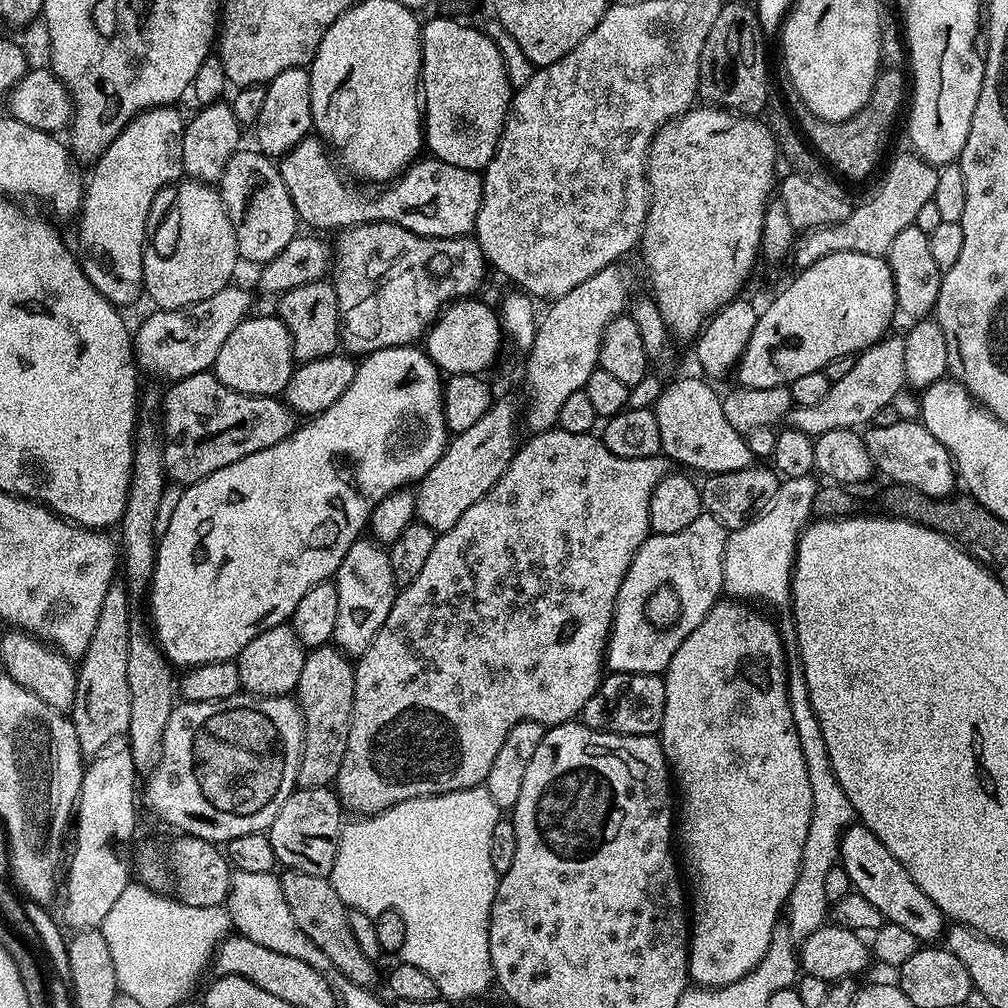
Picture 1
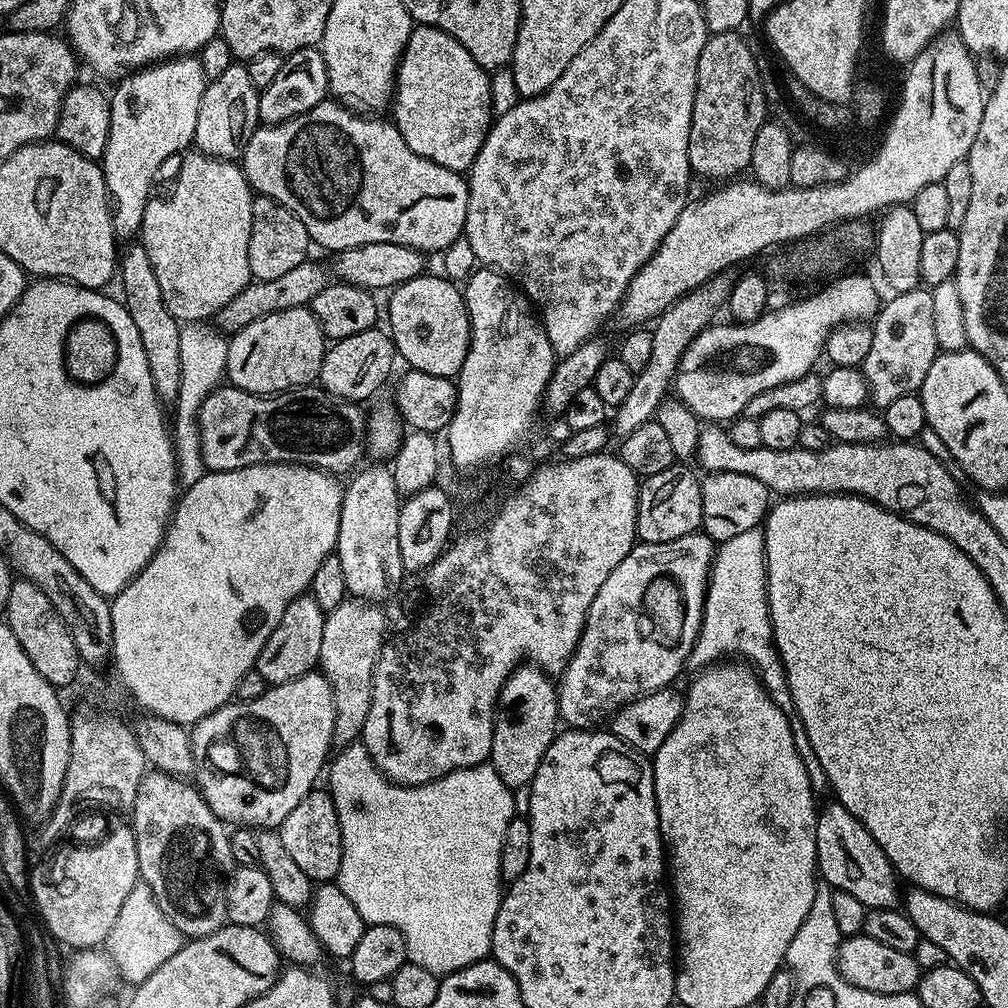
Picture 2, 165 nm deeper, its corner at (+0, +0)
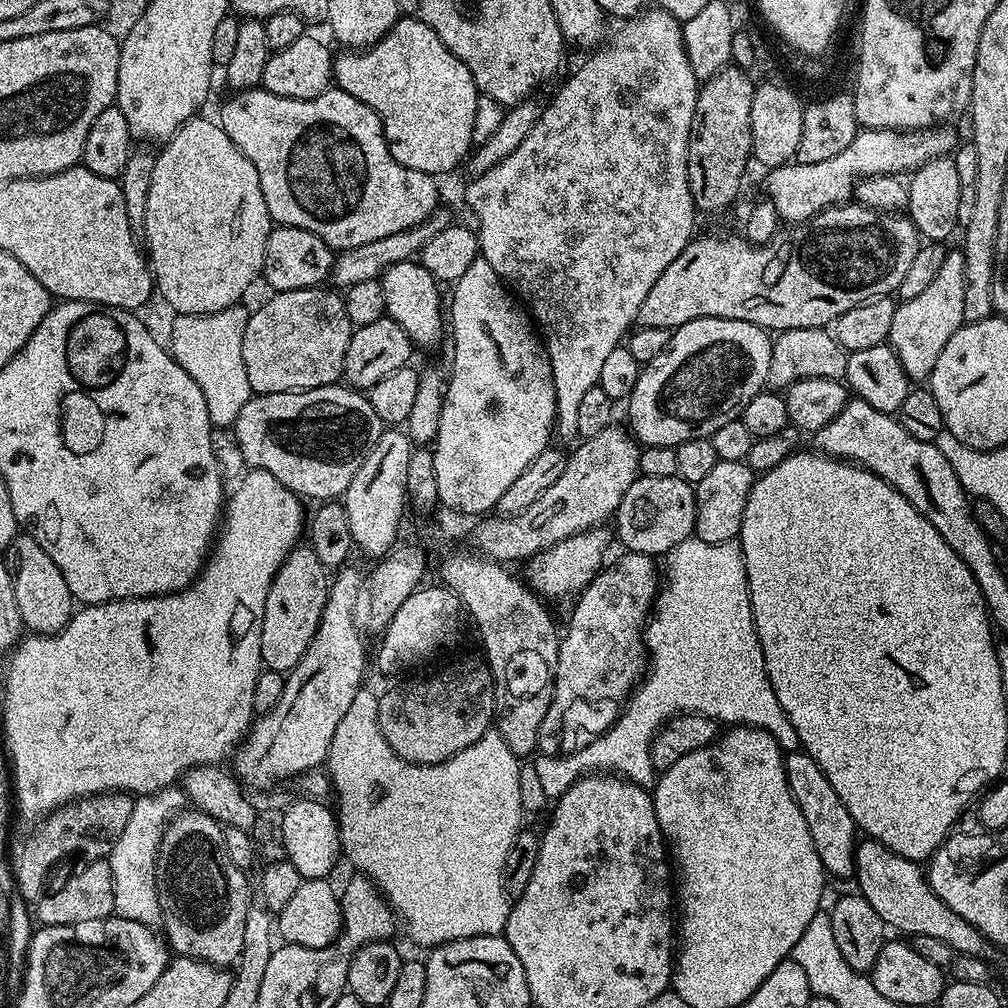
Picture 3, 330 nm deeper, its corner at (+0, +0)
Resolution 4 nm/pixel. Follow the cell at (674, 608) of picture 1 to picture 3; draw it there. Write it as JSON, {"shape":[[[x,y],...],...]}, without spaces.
{"shape":[[[625,551],[624,557],[617,564],[609,563],[597,572],[596,577],[586,585],[579,593],[580,601],[576,604],[576,609],[572,612],[572,617],[568,620],[568,629],[563,629],[560,649],[558,650],[558,662],[556,663],[556,681],[552,687],[552,701],[546,710],[546,718],[542,718],[542,726],[538,726],[537,749],[546,756],[570,756],[579,748],[584,748],[594,738],[602,735],[612,723],[620,717],[625,704],[628,703],[629,696],[632,695],[637,684],[640,683],[648,666],[650,659],[644,647],[644,630],[648,622],[649,615],[654,607],[654,601],[658,591],[658,564],[651,556],[643,556],[637,552]]]}

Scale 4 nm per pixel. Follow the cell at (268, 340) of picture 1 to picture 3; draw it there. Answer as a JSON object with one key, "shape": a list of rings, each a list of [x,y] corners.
{"shape":[[[317,286],[286,290],[269,297],[257,312],[249,315],[246,334],[242,334],[242,362],[246,362],[246,378],[250,378],[253,393],[265,396],[275,392],[303,392],[305,388],[337,383],[344,375],[346,348],[350,346],[354,331],[354,325],[346,314],[344,296],[331,287]]]}

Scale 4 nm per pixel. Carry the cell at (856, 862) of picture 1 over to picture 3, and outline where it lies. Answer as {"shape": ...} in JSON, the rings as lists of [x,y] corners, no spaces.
{"shape":[[[792,750],[784,757],[786,766],[786,782],[790,786],[790,794],[794,794],[794,802],[798,802],[798,810],[802,810],[802,818],[806,818],[806,826],[810,826],[810,838],[814,838],[814,850],[822,862],[825,873],[832,876],[851,877],[856,870],[856,845],[858,829],[850,818],[846,806],[842,806],[842,798],[834,794],[834,786],[826,779],[826,774],[802,750]]]}

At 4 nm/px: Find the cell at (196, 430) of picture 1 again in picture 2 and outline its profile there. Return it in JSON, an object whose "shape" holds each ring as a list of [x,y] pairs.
{"shape":[[[231,386],[215,388],[196,416],[204,467],[225,472],[255,464],[306,464],[333,474],[351,473],[366,452],[368,421],[365,409],[360,408],[359,403],[337,400],[319,386],[273,397],[255,396]]]}

